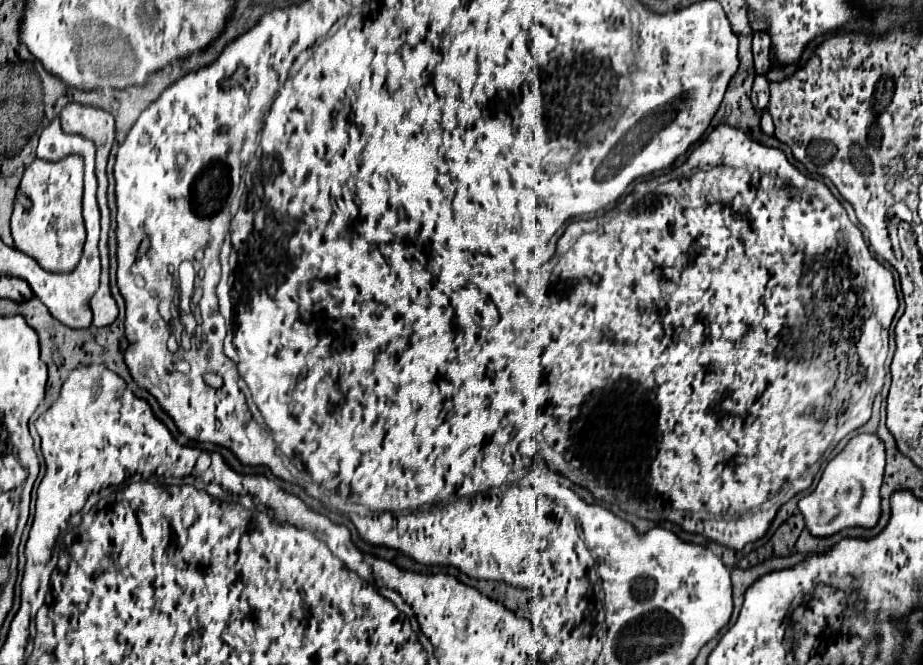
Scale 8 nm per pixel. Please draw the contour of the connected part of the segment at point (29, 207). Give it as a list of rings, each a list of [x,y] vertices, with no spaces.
[[[67,156],[59,162],[35,160],[23,174],[15,200],[11,230],[15,248],[33,256],[49,272],[71,272],[81,258],[85,244],[85,226],[81,216],[83,198],[83,160]]]

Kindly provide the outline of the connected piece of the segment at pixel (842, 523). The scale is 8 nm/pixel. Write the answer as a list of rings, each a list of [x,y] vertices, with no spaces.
[[[875,434],[855,436],[845,450],[823,470],[817,488],[799,500],[805,528],[815,538],[829,538],[845,528],[875,528],[881,518],[881,484],[885,468],[885,448]]]

